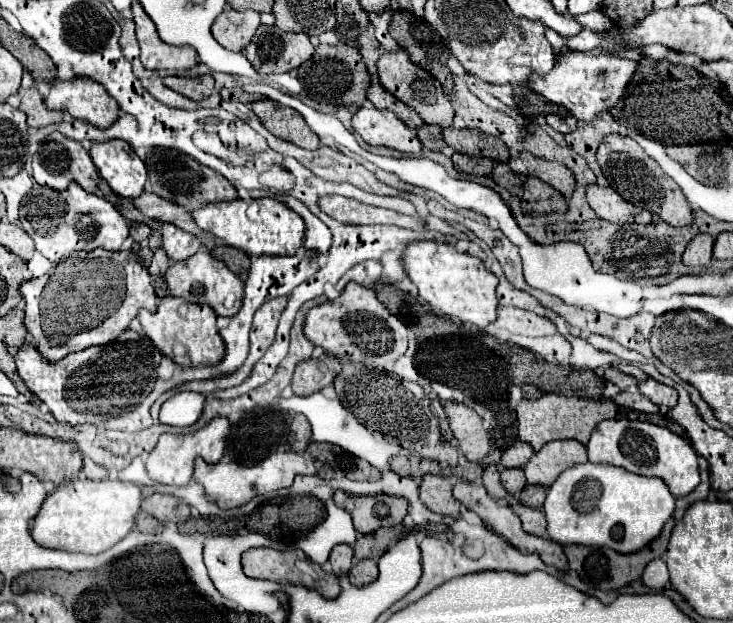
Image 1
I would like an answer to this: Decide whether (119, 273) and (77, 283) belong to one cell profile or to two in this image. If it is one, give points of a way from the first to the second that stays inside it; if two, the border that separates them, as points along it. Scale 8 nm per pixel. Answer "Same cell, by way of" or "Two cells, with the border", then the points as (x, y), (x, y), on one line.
Same cell, by way of (98, 281)

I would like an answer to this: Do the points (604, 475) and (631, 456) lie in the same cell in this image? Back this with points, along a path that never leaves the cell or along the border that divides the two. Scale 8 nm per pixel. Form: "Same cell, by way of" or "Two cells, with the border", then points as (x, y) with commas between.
Two cells, with the border (588, 461), (598, 465), (619, 466), (619, 468), (639, 476), (660, 478), (660, 481), (663, 481), (669, 487), (670, 493), (676, 499)

